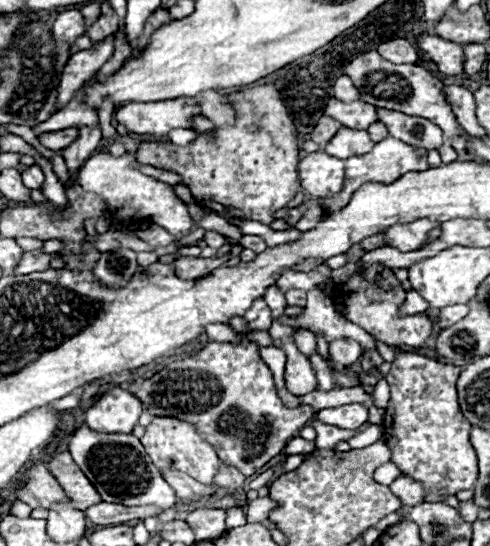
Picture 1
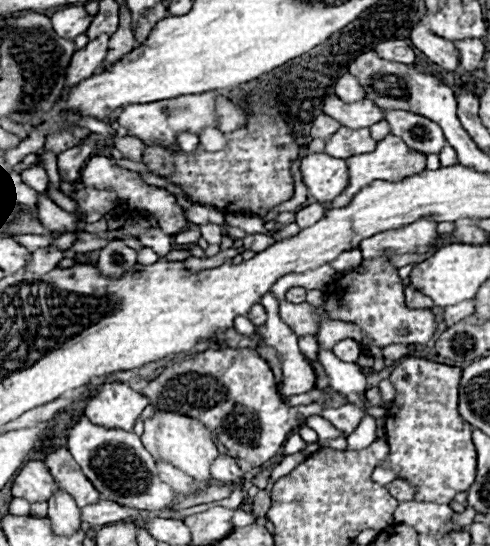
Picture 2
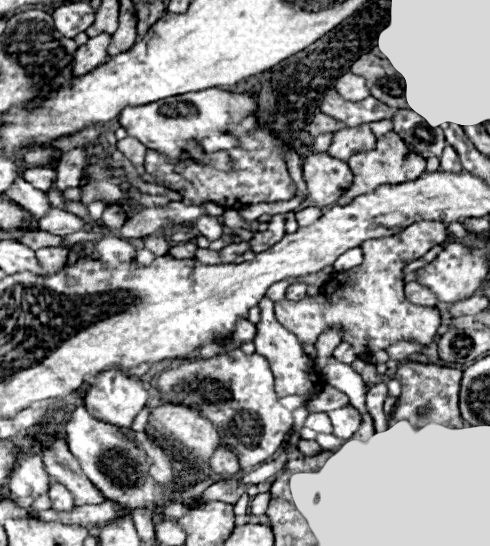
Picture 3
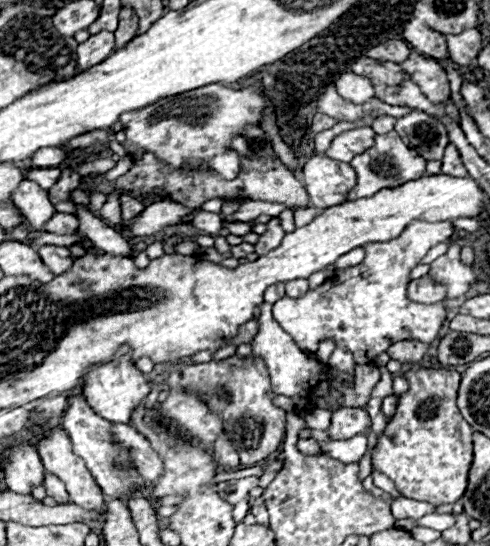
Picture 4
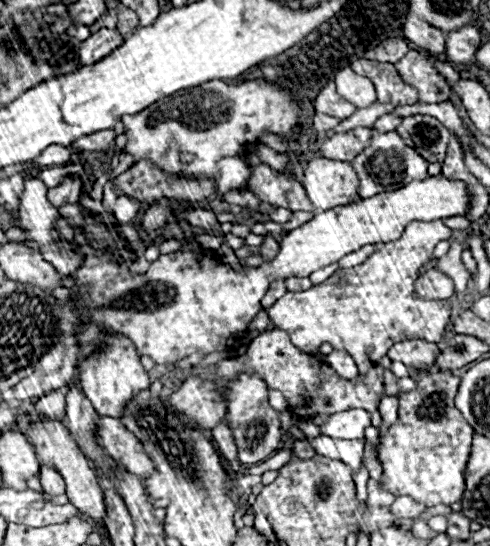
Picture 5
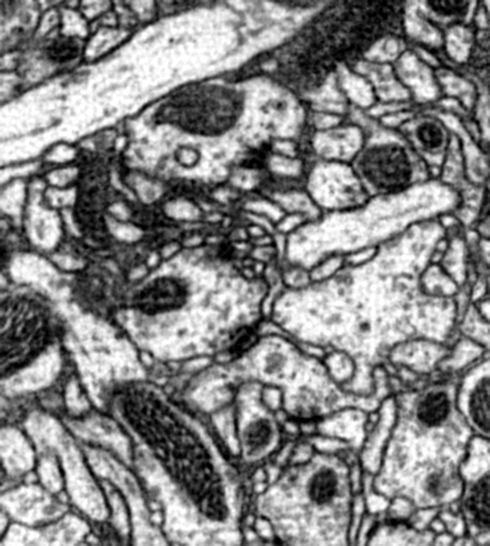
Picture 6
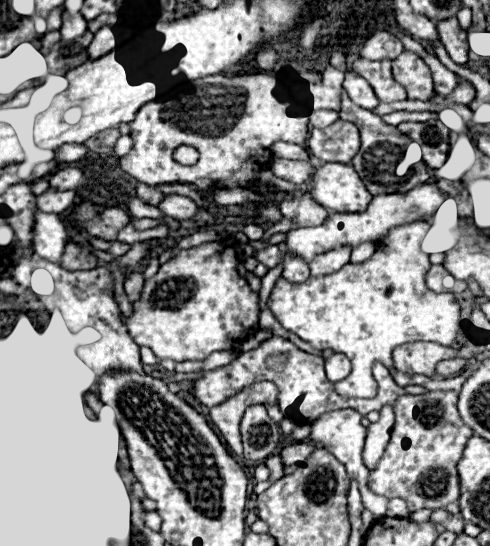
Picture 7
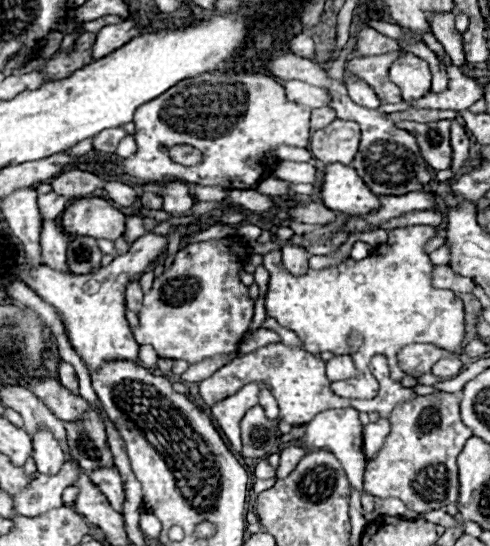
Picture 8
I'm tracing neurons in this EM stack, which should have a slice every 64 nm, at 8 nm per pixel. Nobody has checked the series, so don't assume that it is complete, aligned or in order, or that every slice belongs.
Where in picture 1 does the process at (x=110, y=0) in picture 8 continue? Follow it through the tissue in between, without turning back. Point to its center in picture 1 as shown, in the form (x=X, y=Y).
(x=68, y=25)

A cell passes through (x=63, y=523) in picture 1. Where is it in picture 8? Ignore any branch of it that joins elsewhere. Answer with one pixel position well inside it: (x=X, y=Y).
(x=48, y=455)

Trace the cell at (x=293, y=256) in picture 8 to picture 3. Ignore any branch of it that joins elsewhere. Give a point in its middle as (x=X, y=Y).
(x=296, y=292)

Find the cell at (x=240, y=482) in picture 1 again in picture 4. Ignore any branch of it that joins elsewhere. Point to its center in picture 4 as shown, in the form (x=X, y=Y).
(x=226, y=456)

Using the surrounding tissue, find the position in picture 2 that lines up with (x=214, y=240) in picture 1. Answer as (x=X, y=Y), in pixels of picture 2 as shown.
(x=214, y=240)

